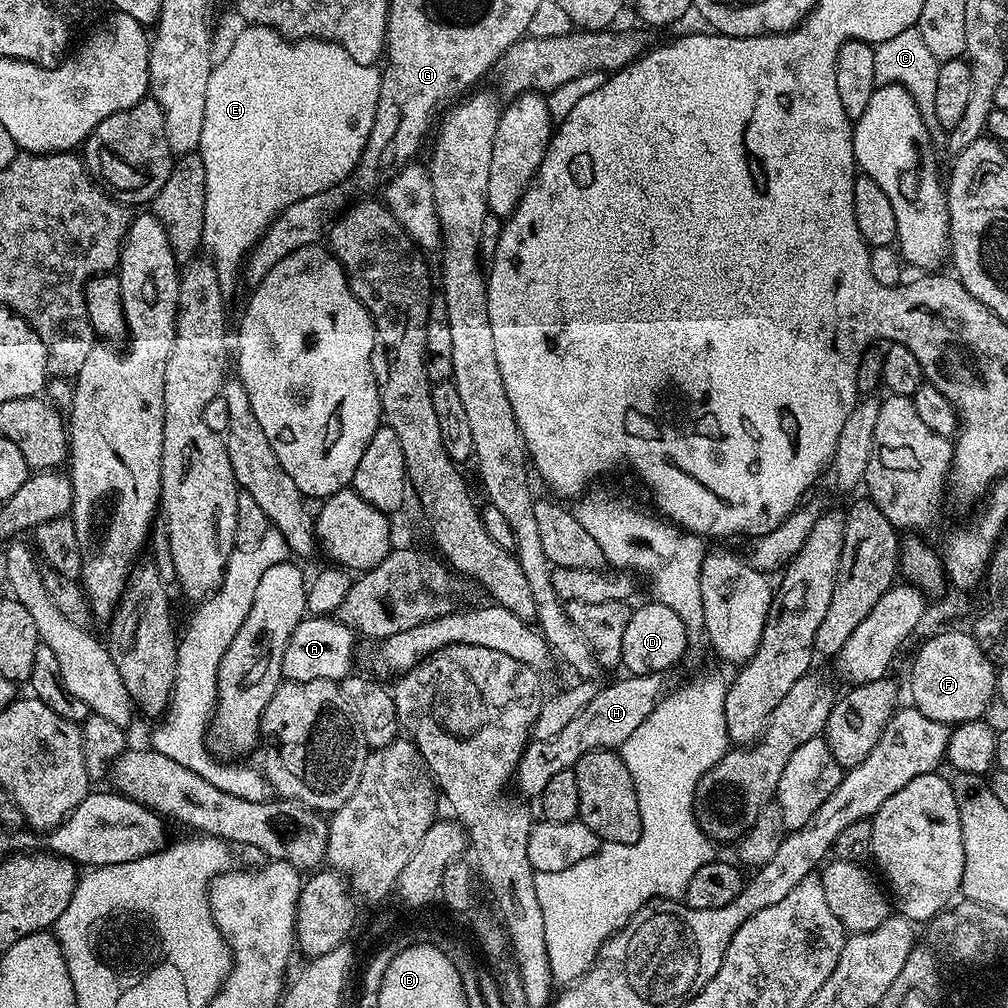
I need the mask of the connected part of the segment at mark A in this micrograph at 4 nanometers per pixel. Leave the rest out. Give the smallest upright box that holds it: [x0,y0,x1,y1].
[282,615,356,682]

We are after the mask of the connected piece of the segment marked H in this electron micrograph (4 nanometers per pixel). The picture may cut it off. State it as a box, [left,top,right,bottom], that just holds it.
[514,672,665,797]

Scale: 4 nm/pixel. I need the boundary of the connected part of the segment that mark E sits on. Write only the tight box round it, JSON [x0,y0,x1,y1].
[198,26,380,294]

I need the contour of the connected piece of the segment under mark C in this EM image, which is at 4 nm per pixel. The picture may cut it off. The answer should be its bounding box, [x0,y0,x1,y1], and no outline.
[874,27,946,145]

